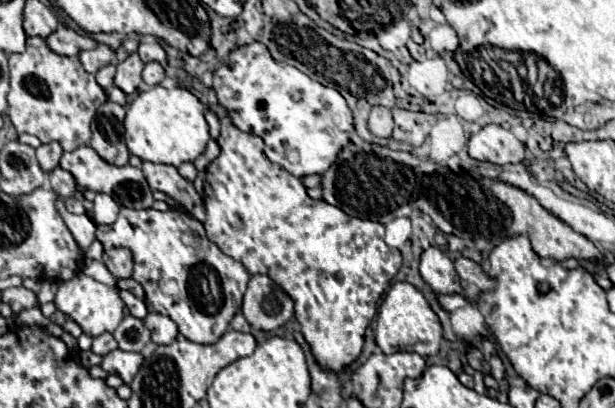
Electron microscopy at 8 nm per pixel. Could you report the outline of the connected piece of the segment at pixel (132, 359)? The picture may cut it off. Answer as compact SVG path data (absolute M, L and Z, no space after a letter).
M114 349L102 359L100 367L110 375L122 377L122 381L128 385L130 379L134 379L134 375L138 373L140 365L142 365L140 353L128 353L128 351L122 351L122 349Z

